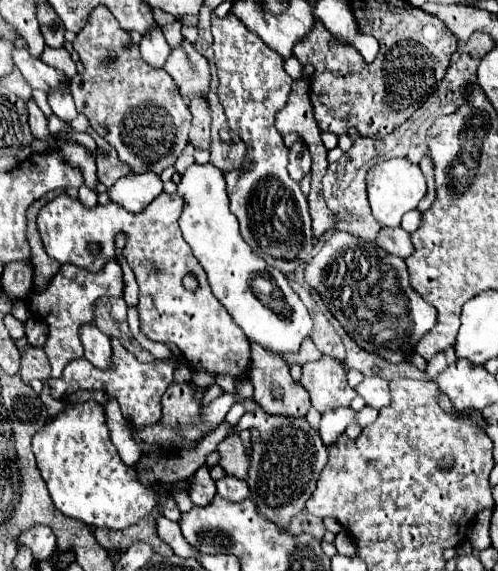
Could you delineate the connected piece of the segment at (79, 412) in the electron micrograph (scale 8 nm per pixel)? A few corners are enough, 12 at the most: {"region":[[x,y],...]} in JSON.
{"region":[[67,403],[33,435],[53,505],[127,529],[157,505],[105,409]]}

